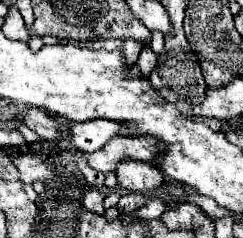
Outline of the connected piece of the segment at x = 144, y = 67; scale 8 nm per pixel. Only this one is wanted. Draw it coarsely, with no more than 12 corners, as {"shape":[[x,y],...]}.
{"shape":[[143,48],[137,60],[139,72],[149,78],[157,56],[151,48]]}

